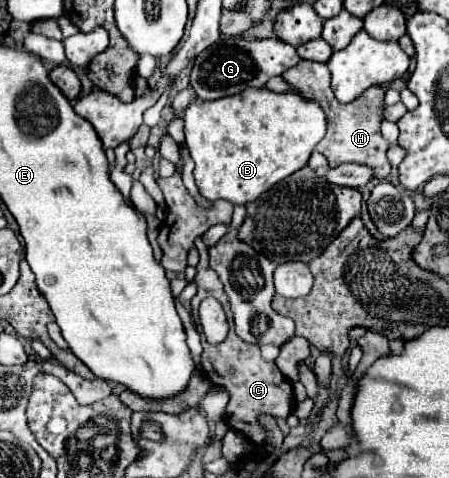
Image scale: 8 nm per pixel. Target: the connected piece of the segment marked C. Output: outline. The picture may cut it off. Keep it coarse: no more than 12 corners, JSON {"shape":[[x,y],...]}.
{"shape":[[235,331],[203,341],[201,369],[231,393],[227,423],[267,439],[261,413],[287,419],[291,381]]}

